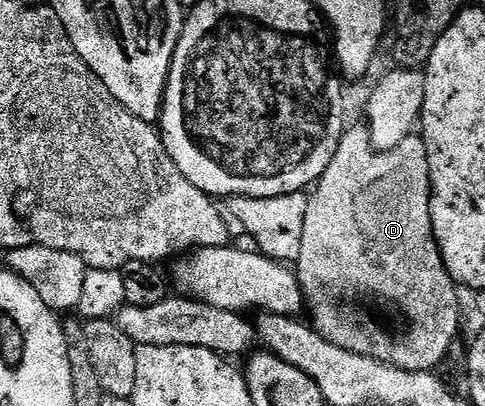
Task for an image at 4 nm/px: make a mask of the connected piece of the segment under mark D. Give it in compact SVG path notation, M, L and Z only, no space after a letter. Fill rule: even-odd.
M349 127L349 128L346 128L346 131L345 131L345 134L343 134L343 136L341 136L341 142L340 142L340 143L339 143L339 147L338 147L338 148L337 148L337 150L336 150L336 151L335 151L335 155L334 155L334 156L333 156L333 158L332 158L332 159L331 159L331 163L330 163L330 164L329 164L329 166L328 166L328 167L327 167L327 171L326 171L326 172L325 172L325 174L323 174L323 176L321 176L321 179L320 179L320 181L318 181L318 182L316 182L316 185L315 185L315 188L314 188L314 189L313 189L313 190L312 190L312 193L311 193L311 196L310 196L310 197L309 197L309 206L308 206L308 207L307 207L307 219L305 219L305 220L304 220L304 221L303 221L303 247L299 247L299 259L298 259L298 260L297 260L297 261L296 261L296 263L295 263L295 272L296 272L296 274L297 274L297 279L298 279L298 281L300 281L300 283L301 283L301 288L302 288L302 290L304 290L304 292L305 292L305 293L306 293L306 294L308 294L308 297L307 297L307 305L308 305L308 308L309 308L309 305L310 305L310 307L311 307L311 308L313 308L313 318L311 318L311 324L312 324L312 327L313 327L313 330L314 330L314 331L316 331L316 333L318 333L318 334L319 334L319 335L323 335L323 339L327 339L327 343L335 343L335 347L343 347L343 351L351 351L351 352L352 352L352 353L358 353L358 354L359 354L359 355L363 355L363 356L364 356L364 357L373 357L373 358L375 358L375 360L376 360L376 361L384 361L384 362L385 362L385 364L387 364L387 365L393 365L393 366L394 366L394 367L395 367L395 368L396 368L396 369L406 369L406 370L407 370L407 371L415 371L415 372L416 372L416 373L428 373L428 372L430 372L430 371L433 371L433 370L436 370L436 369L437 369L437 368L438 368L438 367L437 367L437 366L436 366L436 365L437 365L437 364L439 364L439 363L440 363L440 361L441 361L441 360L443 360L443 359L444 359L444 357L445 357L445 356L447 356L447 355L448 355L448 353L449 353L449 348L451 348L451 347L452 347L452 345L453 345L453 340L455 340L455 339L456 339L456 337L457 337L457 332L459 332L459 331L460 331L460 329L461 329L461 301L460 301L460 299L459 299L459 298L457 298L457 292L459 292L459 286L458 286L458 284L457 284L457 282L456 282L456 281L453 281L453 280L452 280L452 279L451 279L451 275L450 275L450 274L449 274L449 272L448 272L448 271L447 271L447 267L446 267L446 266L445 266L445 264L444 264L444 263L443 263L443 255L442 255L442 254L441 254L441 252L440 252L440 251L439 251L439 247L438 247L438 246L437 246L437 240L436 240L436 239L435 239L435 235L434 235L434 234L433 234L433 224L432 224L432 223L431 223L431 195L432 195L432 194L433 194L433 192L432 192L432 191L431 191L431 171L430 171L430 170L429 170L429 164L428 164L428 163L427 163L427 147L426 147L426 146L425 146L425 138L424 138L424 136L421 136L421 135L412 135L412 136L410 136L410 137L408 137L408 138L407 138L407 139L405 139L405 140L404 140L404 141L403 141L403 143L400 143L400 145L399 145L399 146L397 146L397 147L395 147L395 148L394 148L394 149L393 149L393 150L387 150L387 151L385 151L385 152L377 152L377 150L375 150L375 149L374 149L374 147L373 147L373 144L372 144L372 142L371 142L371 141L370 141L370 136L369 136L369 134L368 134L368 132L366 132L366 130L365 130L365 129L364 129L364 128L361 128L361 129L353 129L353 127ZM317 288L321 288L321 289L346 289L346 291L347 291L347 292L349 292L349 293L370 293L370 295L371 295L371 296L373 296L373 297L378 297L378 299L379 299L379 300L381 300L381 301L390 301L390 303L391 303L391 304L393 304L393 305L398 305L398 307L399 307L399 308L401 308L401 313L402 313L402 315L403 315L403 316L405 316L405 317L406 317L406 319L407 319L407 320L409 320L409 334L407 334L407 335L406 335L406 337L405 337L405 341L396 341L396 339L395 339L395 338L393 338L393 337L392 337L392 335L391 335L391 334L389 334L389 333L384 333L384 331L383 331L383 330L381 330L381 329L380 329L380 327L379 327L379 326L377 326L377 325L376 325L376 323L375 323L375 322L373 322L373 321L372 321L372 319L371 319L371 318L369 318L369 317L360 317L360 315L359 315L359 314L357 314L357 313L348 313L348 311L347 311L347 310L345 310L345 309L344 309L344 307L343 307L343 306L341 306L341 305L337 305L337 297L336 297L336 295L335 295L335 294L333 294L333 293L313 293L313 292L315 292L315 291L316 291L316 289L317 289Z

